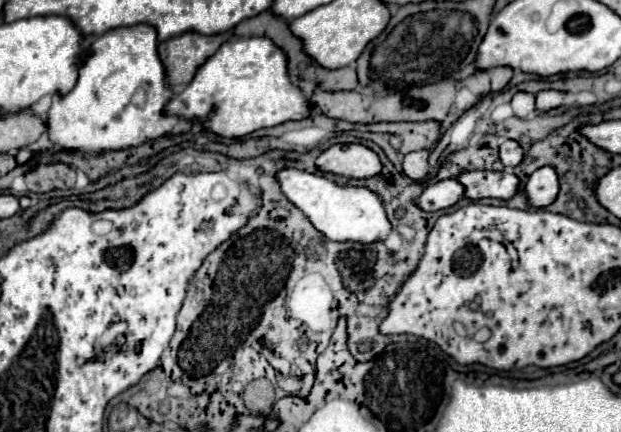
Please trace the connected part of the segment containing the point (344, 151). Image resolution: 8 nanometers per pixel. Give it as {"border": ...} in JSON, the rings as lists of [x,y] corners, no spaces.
{"border":[[[335,144],[325,150],[315,164],[323,172],[347,178],[373,178],[383,170],[379,156],[363,144]]]}

